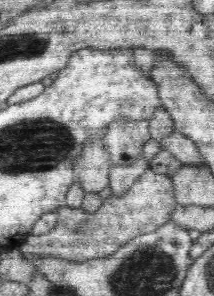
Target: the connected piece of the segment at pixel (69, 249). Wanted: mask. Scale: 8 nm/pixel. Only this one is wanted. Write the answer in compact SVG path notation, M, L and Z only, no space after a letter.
M149 167L122 197L111 195L103 200L100 209L94 213L86 213L81 207L70 209L64 205L58 208L58 223L42 235L28 234L17 249L24 255L54 257L73 263L108 258L133 237L152 233L170 221L170 213L176 206L170 175L156 173Z

